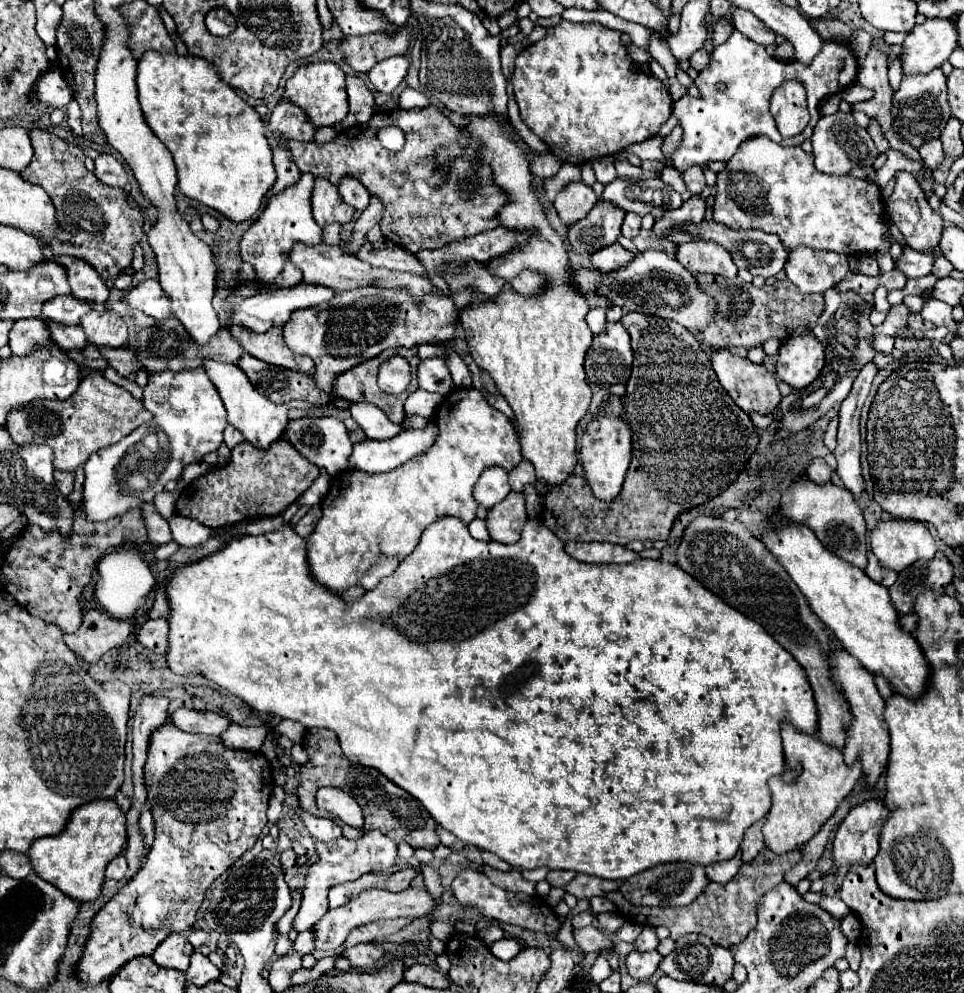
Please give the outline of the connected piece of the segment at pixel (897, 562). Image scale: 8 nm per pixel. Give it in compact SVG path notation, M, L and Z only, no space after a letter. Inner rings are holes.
M880 521L870 533L870 545L880 567L896 573L914 561L930 561L936 553L930 531L914 521Z

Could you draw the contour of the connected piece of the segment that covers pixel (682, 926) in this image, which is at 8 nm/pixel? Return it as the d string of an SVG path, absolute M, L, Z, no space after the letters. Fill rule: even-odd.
M768 847L762 849L762 853L750 861L744 863L740 867L740 871L736 873L736 877L728 883L710 883L706 887L706 891L690 905L686 907L634 907L632 903L628 903L620 891L616 893L608 893L604 895L610 903L614 903L622 915L626 919L632 919L636 923L642 925L664 925L670 929L670 939L680 939L686 933L702 933L708 935L716 945L720 947L732 947L740 941L744 941L744 937L756 927L758 921L758 903L760 897L768 891L772 891L774 887L778 887L784 881L784 873L788 871L788 867L794 867L796 863L800 863L802 859L802 851L800 849L792 849L784 855L778 855L774 851L770 851Z

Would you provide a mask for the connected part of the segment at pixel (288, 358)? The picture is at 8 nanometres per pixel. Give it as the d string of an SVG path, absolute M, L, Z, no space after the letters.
M232 325L230 333L236 337L236 341L240 341L240 345L244 345L246 353L250 353L270 365L288 367L288 369L296 369L296 371L304 371L304 373L314 371L314 365L308 359L308 355L294 355L294 351L286 345L286 341L282 337L282 327L270 327L268 333L260 335L246 327Z

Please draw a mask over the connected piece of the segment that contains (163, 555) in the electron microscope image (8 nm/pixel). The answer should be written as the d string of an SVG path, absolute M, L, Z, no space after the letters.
M172 540L155 550L155 558L159 562L166 562L178 550L178 548L179 545Z

